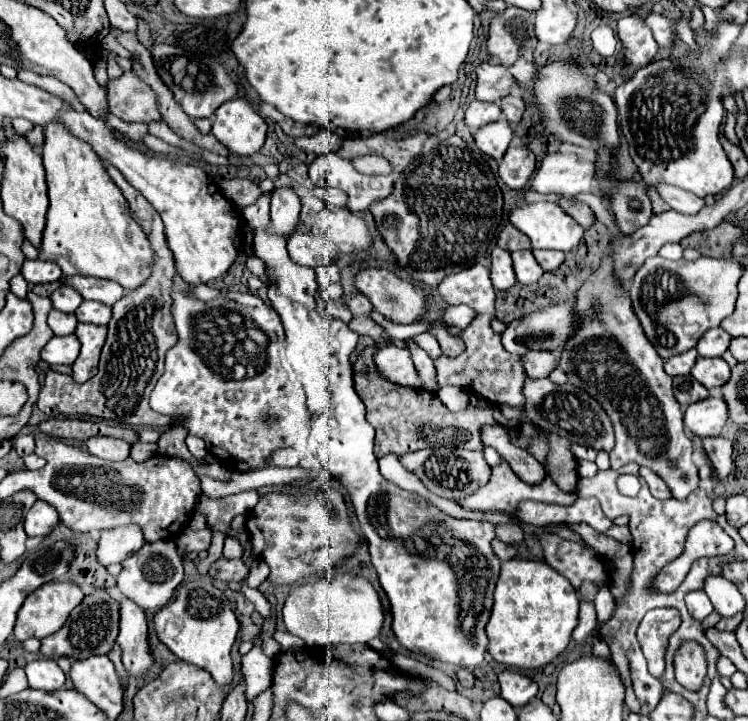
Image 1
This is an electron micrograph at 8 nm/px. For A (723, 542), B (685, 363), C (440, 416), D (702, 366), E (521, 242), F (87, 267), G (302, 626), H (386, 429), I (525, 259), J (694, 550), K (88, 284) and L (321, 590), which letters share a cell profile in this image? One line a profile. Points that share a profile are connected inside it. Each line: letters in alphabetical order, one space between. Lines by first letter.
A J
B
C H
D
E
F
G L
I
K

